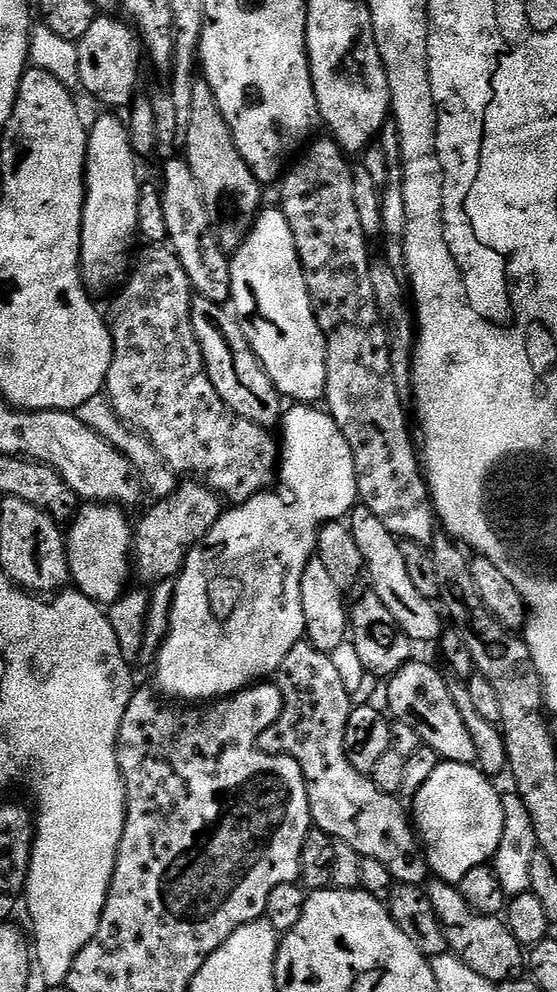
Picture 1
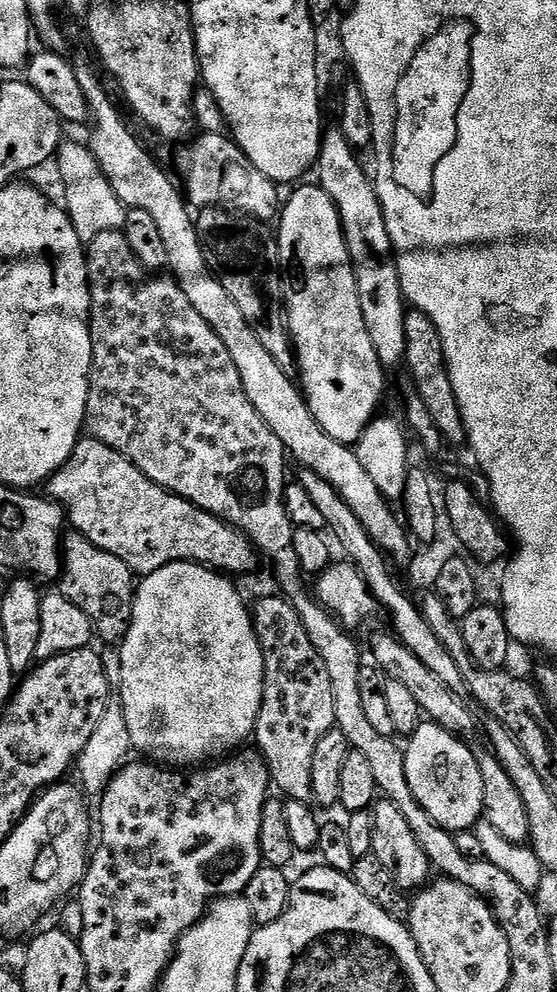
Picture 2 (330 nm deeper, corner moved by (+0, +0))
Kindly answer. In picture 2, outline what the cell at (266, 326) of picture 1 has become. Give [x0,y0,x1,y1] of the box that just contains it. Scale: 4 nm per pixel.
[278,183,386,446]

